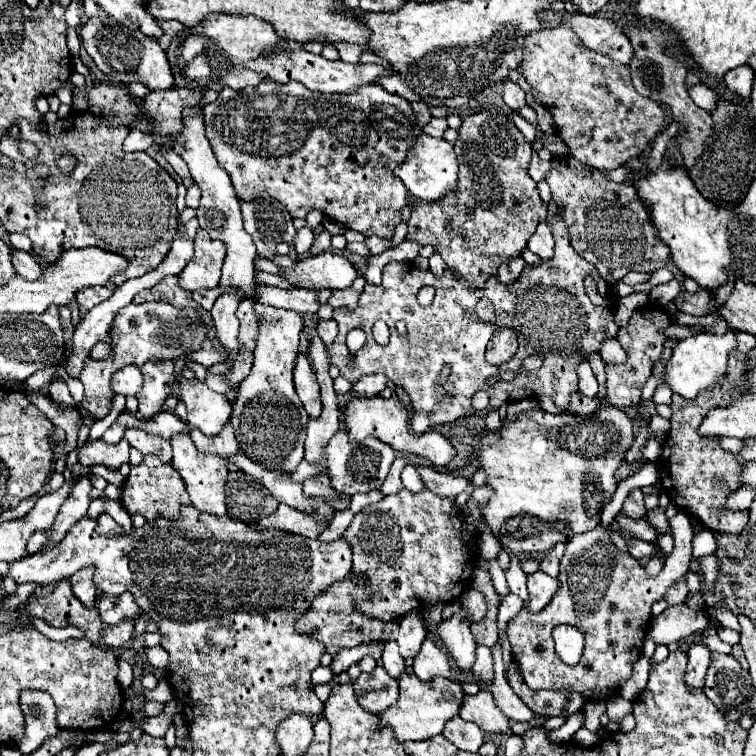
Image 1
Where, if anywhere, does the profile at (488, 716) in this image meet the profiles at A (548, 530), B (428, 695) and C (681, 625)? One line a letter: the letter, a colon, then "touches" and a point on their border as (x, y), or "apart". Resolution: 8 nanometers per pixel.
A: apart
B: touches (460, 703)
C: apart

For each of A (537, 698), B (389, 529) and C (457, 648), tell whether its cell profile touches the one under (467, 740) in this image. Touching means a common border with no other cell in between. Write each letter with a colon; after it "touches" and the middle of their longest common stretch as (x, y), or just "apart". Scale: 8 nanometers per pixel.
A: apart
B: apart
C: apart

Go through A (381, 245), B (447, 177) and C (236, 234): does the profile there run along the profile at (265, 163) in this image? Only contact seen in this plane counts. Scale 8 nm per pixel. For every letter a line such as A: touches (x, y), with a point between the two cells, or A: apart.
A: touches (379, 236)
B: touches (401, 162)
C: touches (217, 157)

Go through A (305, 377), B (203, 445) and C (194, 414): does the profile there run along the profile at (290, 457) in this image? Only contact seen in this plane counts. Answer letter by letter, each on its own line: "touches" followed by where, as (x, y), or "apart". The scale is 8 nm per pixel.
A: touches (294, 387)
B: touches (234, 433)
C: touches (231, 412)

